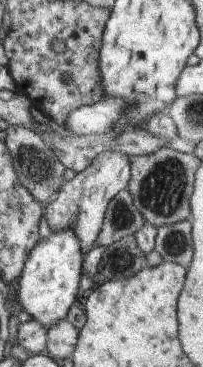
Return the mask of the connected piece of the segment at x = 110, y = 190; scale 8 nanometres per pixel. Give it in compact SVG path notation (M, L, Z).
M102 152L98 154L84 171L75 172L71 180L65 181L56 192L55 198L49 200L43 207L42 216L50 230L72 229L80 244L82 260L84 254L94 248L97 235L103 224L106 204L123 189L127 189L130 177L128 157L124 154Z

